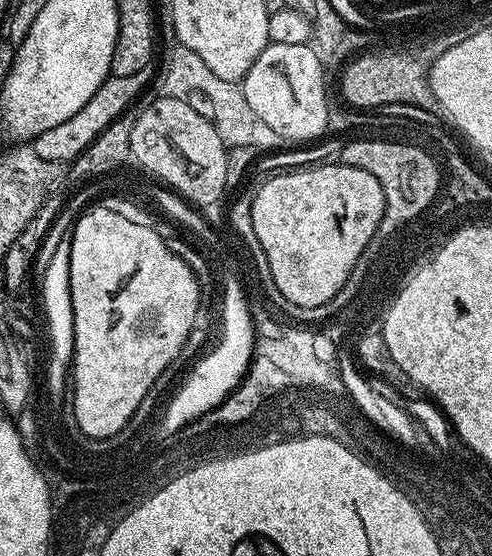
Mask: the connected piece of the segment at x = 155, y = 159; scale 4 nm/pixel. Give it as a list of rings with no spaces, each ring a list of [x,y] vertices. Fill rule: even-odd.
[[[156,97],[143,112],[135,115],[131,159],[139,162],[149,174],[156,175],[160,184],[182,196],[189,204],[207,207],[217,202],[228,190],[228,150],[214,122],[196,113],[186,98]]]

